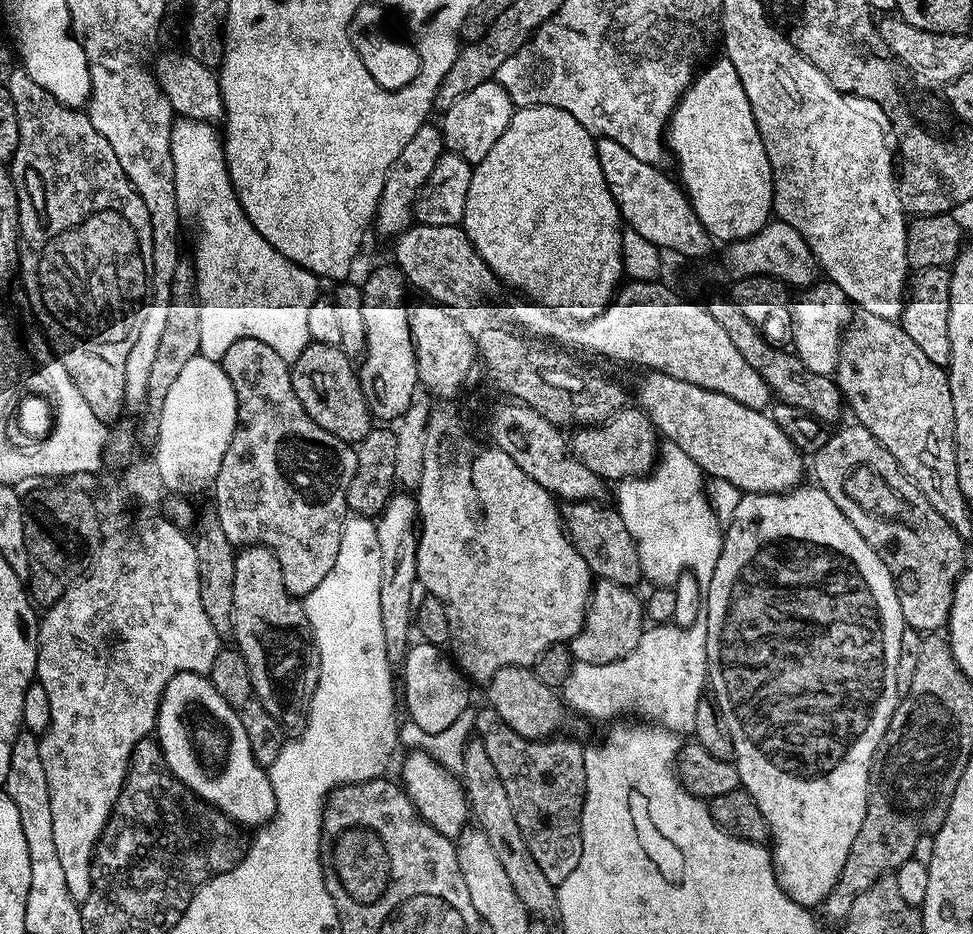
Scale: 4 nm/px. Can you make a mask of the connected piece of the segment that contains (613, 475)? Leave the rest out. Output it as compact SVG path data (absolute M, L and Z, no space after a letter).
M625 406L607 422L594 428L576 428L571 433L570 443L573 456L605 482L619 482L650 473L657 461L658 433L647 412L639 406Z

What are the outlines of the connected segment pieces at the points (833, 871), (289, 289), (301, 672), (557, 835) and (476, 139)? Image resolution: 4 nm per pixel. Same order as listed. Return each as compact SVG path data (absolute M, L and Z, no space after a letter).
M797 486L791 492L754 492L741 495L740 501L736 504L736 509L733 510L730 519L727 521L726 531L723 533L724 545L721 548L718 564L714 567L714 572L706 580L706 654L708 655L710 692L718 702L718 706L722 706L722 714L726 714L726 726L730 726L730 738L734 738L734 763L740 775L740 787L752 795L754 802L758 802L758 810L762 810L762 818L766 818L768 823L772 867L776 870L778 886L782 886L784 893L790 898L794 898L794 902L798 902L804 908L812 910L815 909L815 904L816 907L823 905L825 898L830 894L830 890L834 890L834 886L842 874L842 866L846 866L846 858L850 855L850 846L854 846L854 838L858 835L858 830L862 826L862 818L866 818L868 772L872 769L872 759L878 750L880 740L886 734L886 726L890 722L898 703L898 686L896 685L898 650L900 649L902 634L906 625L902 618L902 610L898 606L898 594L892 581L892 575L890 570L886 570L882 558L878 558L878 554L870 546L870 542L866 542L866 538L862 538L862 534L858 534L858 530L854 530L850 518L846 518L846 514L842 514L842 510L838 510L838 506L834 506L830 494L826 494L823 488L819 486L804 487Z
M177 119L170 134L170 154L174 158L174 190L176 205L181 217L196 220L196 295L200 303L202 322L200 355L211 360L221 360L226 350L238 338L258 338L266 342L290 366L306 350L310 342L310 306L318 298L317 276L290 262L258 230L254 230L252 220L246 218L236 197L234 186L224 157L224 142L217 125L201 120Z
M261 544L241 547L236 554L232 636L235 647L246 658L253 697L286 730L303 728L308 704L318 686L320 655L303 603L286 590L278 558Z
M484 706L484 709L479 709L476 712L474 732L482 742L482 746L486 746L486 754L490 754L490 762L494 762L494 770L498 770L498 778L502 778L502 786L506 786L506 795L510 798L510 806L514 806L514 818L518 818L518 830L522 830L522 838L526 838L526 846L530 846L530 854L534 854L534 862L538 862L542 874L546 874L546 879L552 884L558 886L562 882L566 882L566 878L570 878L570 874L574 874L574 866L578 866L578 858L582 858L582 810L584 809L584 791L586 790L585 745L579 744L576 740L560 740L561 738L547 740L522 738L518 734L514 734L514 730L510 730L510 726L506 726L506 722L502 722L502 718L498 718L498 714L491 706Z
M495 79L482 82L482 86L474 86L470 94L462 94L462 98L458 98L458 102L454 102L454 106L450 106L450 110L442 114L445 149L458 154L458 158L462 158L468 164L480 164L482 158L490 154L494 142L502 138L506 126L510 126L513 111L510 94L506 94L504 87L496 83Z

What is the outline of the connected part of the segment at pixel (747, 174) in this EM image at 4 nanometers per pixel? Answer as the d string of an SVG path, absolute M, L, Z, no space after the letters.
M727 58L719 59L713 59L707 65L709 68L705 72L703 69L693 79L692 85L684 91L682 98L676 103L676 108L668 120L666 144L671 155L672 152L676 155L676 164L680 167L679 183L689 202L692 203L702 226L713 241L731 242L754 235L773 219L774 182L770 170L770 158L766 158L766 146L762 146L762 134L758 134L758 126L754 122L754 110L750 110L750 98L746 98L746 90L742 90L738 70L734 70L734 66Z

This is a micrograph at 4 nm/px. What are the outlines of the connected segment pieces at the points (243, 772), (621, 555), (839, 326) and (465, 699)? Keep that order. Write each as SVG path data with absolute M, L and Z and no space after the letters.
M180 672L174 678L170 678L170 682L162 694L162 702L158 706L158 718L156 719L154 738L160 744L164 761L168 769L172 771L172 775L177 780L181 780L199 800L206 801L211 808L216 808L222 814L226 814L234 823L243 826L245 829L252 828L251 830L256 830L267 824L272 819L272 815L276 813L274 786L270 786L268 769L265 765L259 764L254 758L254 750L250 750L250 738L246 738L246 726L242 726L242 718L239 711L234 706L230 706L230 702L226 702L226 698L222 698L222 694L218 694L218 690L214 690L212 681L207 675L198 672Z
M578 500L563 505L562 519L564 531L572 540L572 545L586 558L586 566L593 577L619 584L636 586L643 577L642 564L638 560L633 538L622 522L617 509L603 508L605 505L591 500Z
M827 278L805 287L801 292L804 293L792 300L791 347L794 349L794 355L806 366L806 370L814 370L814 374L832 376L836 371L844 329L850 323L854 305L846 298L846 294L842 294L842 290L838 290L838 286Z
M417 641L413 643L404 656L404 661L400 665L402 671L402 702L406 704L408 710L409 721L416 724L424 733L436 734L439 731L446 730L458 718L459 714L466 712L469 709L470 687L467 677L449 660L449 657L439 645L426 643L424 641Z

